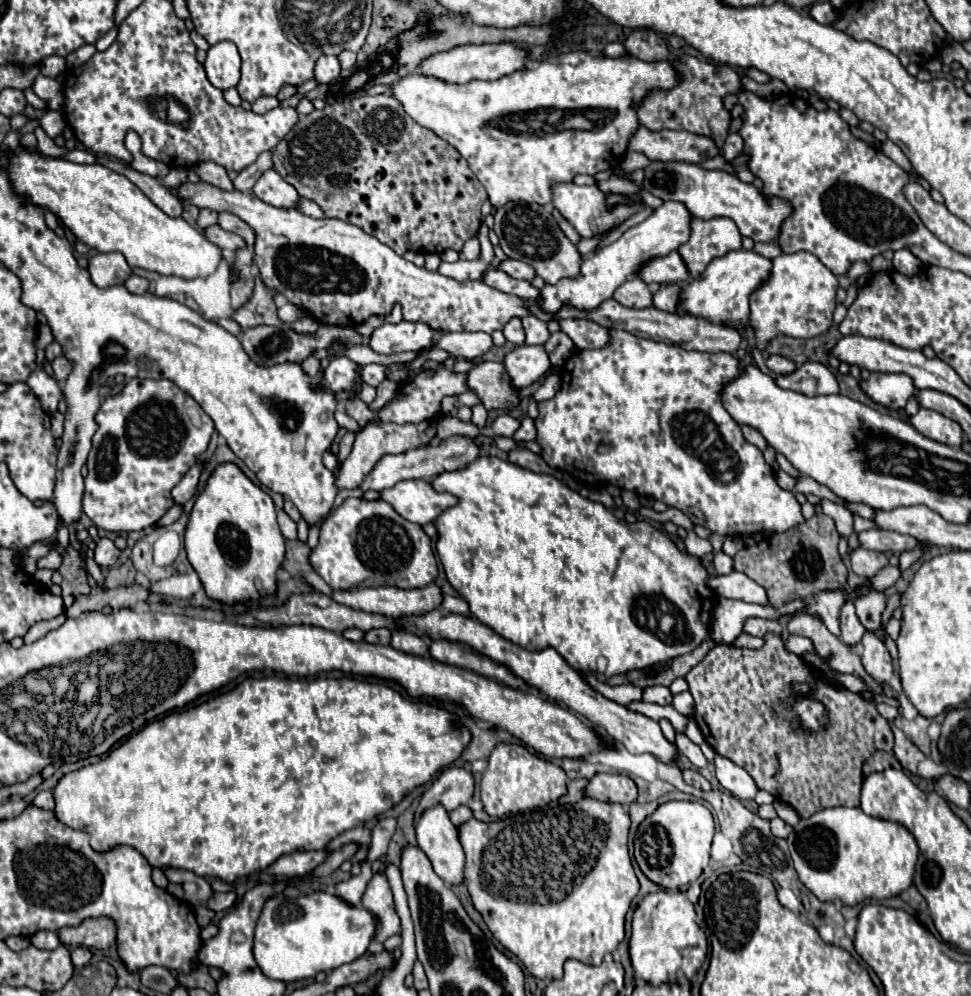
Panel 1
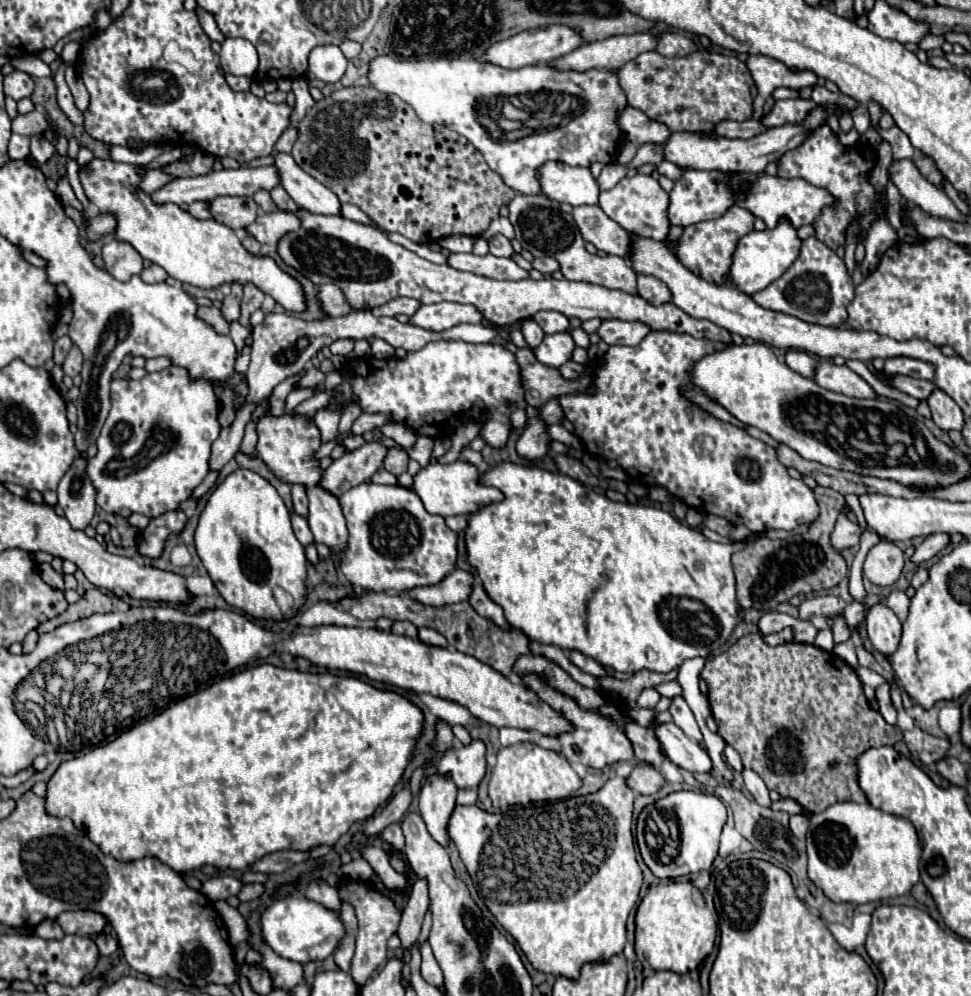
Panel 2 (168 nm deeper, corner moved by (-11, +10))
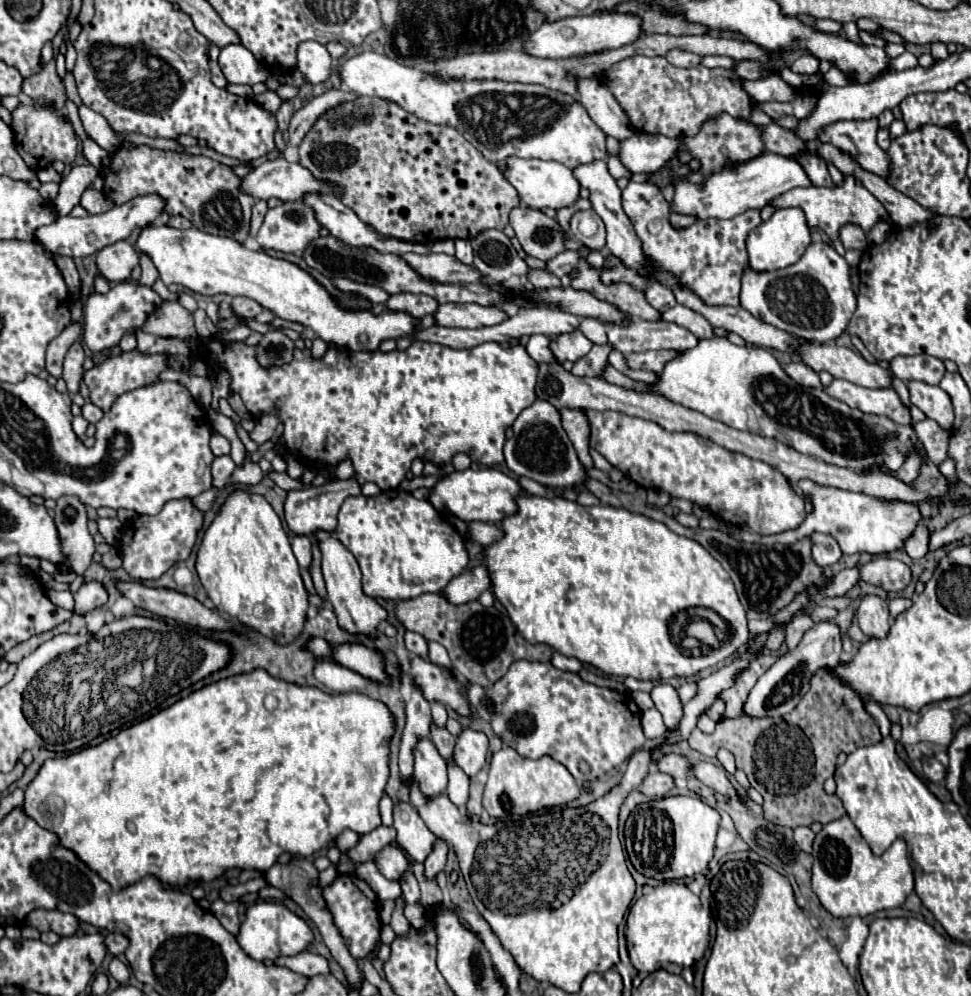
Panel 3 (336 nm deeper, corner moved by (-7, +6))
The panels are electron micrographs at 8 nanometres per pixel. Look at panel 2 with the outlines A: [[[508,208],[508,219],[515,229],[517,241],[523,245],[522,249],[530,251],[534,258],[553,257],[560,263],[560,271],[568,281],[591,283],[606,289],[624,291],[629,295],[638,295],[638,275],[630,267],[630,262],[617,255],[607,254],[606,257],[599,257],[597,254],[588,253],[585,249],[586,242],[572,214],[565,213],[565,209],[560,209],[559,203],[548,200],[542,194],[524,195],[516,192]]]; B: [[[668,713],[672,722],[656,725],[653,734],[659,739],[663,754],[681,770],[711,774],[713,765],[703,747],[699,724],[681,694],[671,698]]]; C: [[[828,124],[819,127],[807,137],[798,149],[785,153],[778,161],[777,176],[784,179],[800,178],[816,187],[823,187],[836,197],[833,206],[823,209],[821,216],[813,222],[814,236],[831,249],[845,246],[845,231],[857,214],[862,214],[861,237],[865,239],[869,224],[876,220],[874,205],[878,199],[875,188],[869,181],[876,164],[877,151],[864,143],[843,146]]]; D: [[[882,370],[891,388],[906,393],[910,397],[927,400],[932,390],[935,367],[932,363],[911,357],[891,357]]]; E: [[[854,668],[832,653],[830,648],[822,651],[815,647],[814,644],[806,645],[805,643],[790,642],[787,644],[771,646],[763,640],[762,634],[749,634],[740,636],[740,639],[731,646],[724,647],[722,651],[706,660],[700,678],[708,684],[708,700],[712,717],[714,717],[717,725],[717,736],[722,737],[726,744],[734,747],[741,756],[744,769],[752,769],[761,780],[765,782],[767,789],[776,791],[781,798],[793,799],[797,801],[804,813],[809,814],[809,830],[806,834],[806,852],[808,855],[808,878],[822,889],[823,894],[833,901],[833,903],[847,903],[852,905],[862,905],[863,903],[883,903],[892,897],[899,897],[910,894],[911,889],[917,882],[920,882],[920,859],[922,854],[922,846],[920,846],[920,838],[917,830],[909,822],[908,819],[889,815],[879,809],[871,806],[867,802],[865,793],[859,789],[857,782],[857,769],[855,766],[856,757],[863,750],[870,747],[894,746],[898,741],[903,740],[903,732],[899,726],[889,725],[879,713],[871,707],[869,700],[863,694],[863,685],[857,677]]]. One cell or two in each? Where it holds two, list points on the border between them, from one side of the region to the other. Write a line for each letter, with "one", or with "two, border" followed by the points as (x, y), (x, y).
A: one
B: two, border (672, 722), (692, 739), (702, 744)
C: one
D: two, border (884, 374), (907, 374), (914, 378), (926, 379), (931, 382)
E: two, border (866, 802), (859, 803), (850, 800), (834, 802), (821, 812), (809, 815)

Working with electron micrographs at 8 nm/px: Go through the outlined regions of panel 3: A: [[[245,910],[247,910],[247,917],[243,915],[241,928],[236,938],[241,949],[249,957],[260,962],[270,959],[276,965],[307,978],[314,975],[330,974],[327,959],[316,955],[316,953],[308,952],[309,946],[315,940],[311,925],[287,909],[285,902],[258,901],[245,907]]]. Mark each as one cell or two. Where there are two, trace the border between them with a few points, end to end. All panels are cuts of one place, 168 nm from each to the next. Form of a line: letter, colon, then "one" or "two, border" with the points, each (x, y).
A: two, border (307, 951), (279, 956), (274, 962)

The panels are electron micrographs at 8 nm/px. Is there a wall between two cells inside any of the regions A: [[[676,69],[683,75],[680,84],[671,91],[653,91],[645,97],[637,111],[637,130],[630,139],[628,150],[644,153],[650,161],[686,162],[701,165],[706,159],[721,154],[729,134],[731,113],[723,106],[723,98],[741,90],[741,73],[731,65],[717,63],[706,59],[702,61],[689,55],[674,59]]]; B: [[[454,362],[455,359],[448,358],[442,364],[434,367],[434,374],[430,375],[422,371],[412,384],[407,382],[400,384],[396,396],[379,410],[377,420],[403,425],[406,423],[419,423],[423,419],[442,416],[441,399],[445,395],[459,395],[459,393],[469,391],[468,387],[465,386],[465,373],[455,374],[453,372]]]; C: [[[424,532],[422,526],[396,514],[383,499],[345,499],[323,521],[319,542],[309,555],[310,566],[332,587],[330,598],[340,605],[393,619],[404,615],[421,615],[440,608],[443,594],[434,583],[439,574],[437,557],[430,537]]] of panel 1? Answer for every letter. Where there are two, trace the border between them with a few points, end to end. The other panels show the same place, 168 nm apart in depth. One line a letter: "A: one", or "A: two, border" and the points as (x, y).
A: two, border (638, 125), (645, 126), (654, 131), (669, 128), (702, 134), (707, 136), (720, 150)
B: one
C: two, border (433, 582), (426, 586), (415, 588), (383, 585), (348, 589), (336, 588), (333, 590)

